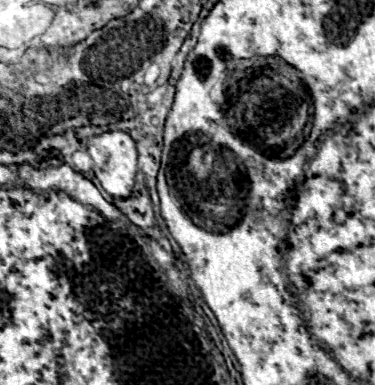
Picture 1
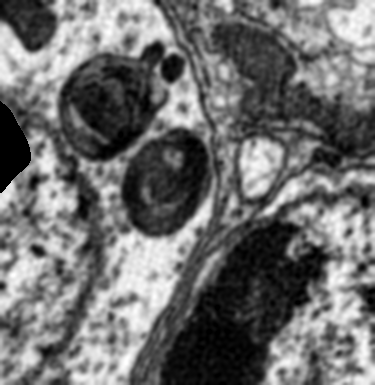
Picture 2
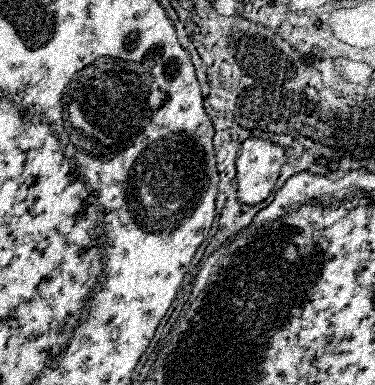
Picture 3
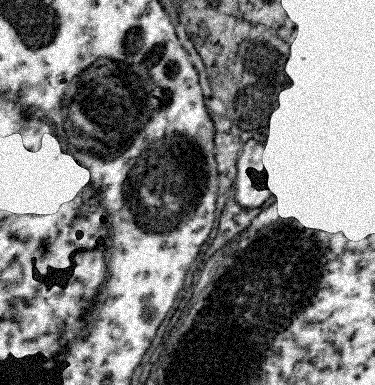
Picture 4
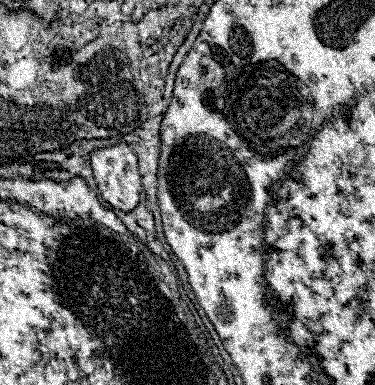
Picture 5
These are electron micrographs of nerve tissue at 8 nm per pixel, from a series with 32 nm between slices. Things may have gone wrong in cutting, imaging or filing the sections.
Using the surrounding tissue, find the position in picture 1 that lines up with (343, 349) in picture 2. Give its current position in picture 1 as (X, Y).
(31, 349)

